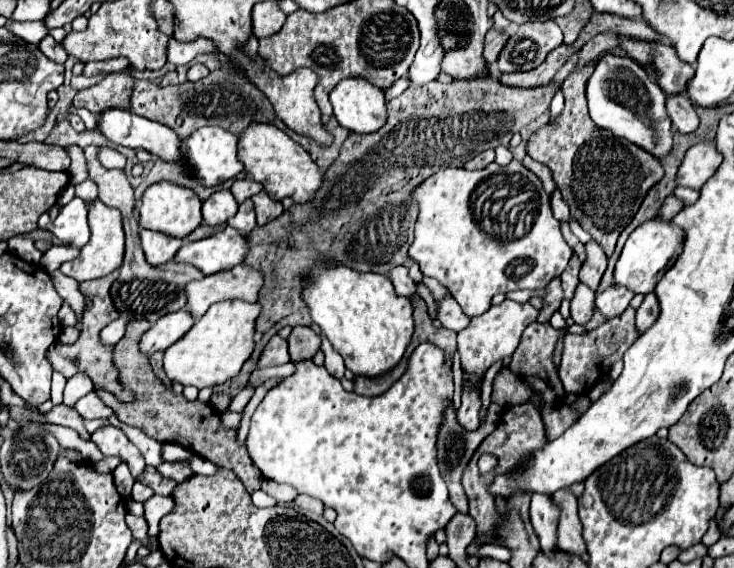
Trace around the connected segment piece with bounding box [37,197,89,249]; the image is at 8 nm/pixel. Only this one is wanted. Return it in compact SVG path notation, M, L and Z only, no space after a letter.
M73 197L67 205L61 207L59 215L55 219L49 219L47 213L39 217L37 223L39 229L45 229L59 237L61 241L67 241L73 247L83 247L89 241L89 225L87 225L87 203L79 197Z

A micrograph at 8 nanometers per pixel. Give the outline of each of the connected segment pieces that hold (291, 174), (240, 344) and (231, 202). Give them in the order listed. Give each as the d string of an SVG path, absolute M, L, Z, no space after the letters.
M249 125L239 137L239 159L245 165L247 175L253 181L259 181L273 201L281 201L285 197L291 197L295 203L313 201L313 195L323 183L323 171L313 163L309 153L273 125Z
M227 299L223 303L211 305L211 309L191 327L191 331L185 333L185 337L179 343L171 345L165 351L165 373L167 373L167 377L171 381L179 381L181 385L195 385L197 389L215 387L215 385L225 383L227 379L235 377L255 349L253 335L255 335L255 321L257 321L259 315L261 315L259 303L245 303L245 301L239 301L239 299L233 299L233 301Z
M217 191L203 201L203 219L209 225L221 225L237 213L237 201L231 191Z

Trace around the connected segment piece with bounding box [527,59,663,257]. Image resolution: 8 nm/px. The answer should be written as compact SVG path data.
M593 59L583 69L567 75L561 85L565 93L565 107L555 121L549 121L527 139L527 155L551 169L555 187L561 191L571 215L593 237L593 241L601 245L605 255L611 257L619 233L631 223L639 205L643 203L643 197L651 185L657 185L663 179L663 167L641 147L599 129L591 121L585 85L597 61L599 59Z

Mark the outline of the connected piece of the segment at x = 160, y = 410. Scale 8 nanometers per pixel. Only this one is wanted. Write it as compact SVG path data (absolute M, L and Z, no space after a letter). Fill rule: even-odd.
M145 319L143 321L131 321L127 325L127 333L115 345L115 365L119 369L121 383L125 387L129 387L131 391L135 391L135 401L125 405L125 403L119 403L115 397L111 397L111 393L97 391L97 395L103 399L103 403L107 407L113 409L113 413L117 415L119 421L123 421L127 425L133 425L133 427L139 427L141 431L145 431L155 441L181 443L185 449L191 449L193 453L201 455L203 459L235 471L235 475L239 475L239 479L243 481L243 485L249 493L257 491L263 483L263 477L259 475L259 469L255 469L255 465L251 463L251 459L247 455L247 449L237 443L237 429L225 429L221 425L221 413L217 409L211 409L209 403L187 401L183 397L183 393L175 395L169 387L165 387L155 377L155 373L149 365L149 357L145 357L139 351L141 335L149 327L151 327L151 323L145 321Z

